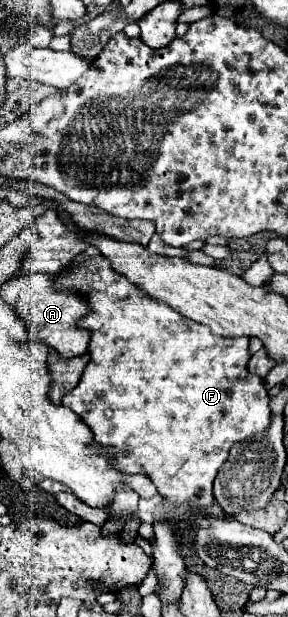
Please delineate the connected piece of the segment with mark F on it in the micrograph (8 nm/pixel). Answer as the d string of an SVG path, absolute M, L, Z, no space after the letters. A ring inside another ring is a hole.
M96 256L96 258L88 258L76 266L66 266L62 268L60 274L56 274L56 290L76 290L76 294L80 294L86 302L88 302L88 308L90 312L80 318L76 324L80 328L86 328L90 330L92 334L92 340L90 340L90 346L88 346L88 356L90 356L90 362L88 366L84 368L84 374L78 382L78 386L68 392L62 402L64 406L68 406L70 410L74 410L84 424L88 424L96 436L96 442L100 442L102 446L110 446L112 448L112 466L116 470L122 470L122 472L128 472L128 474L146 474L156 490L160 492L162 498L178 504L178 510L182 512L182 520L186 520L188 514L192 514L192 510L204 510L208 508L214 498L212 498L212 482L214 482L214 476L218 474L218 468L222 462L226 462L228 458L228 452L230 448L244 440L244 438L250 438L252 434L256 432L264 432L270 424L270 408L268 408L268 392L264 388L264 382L256 376L256 374L250 374L246 370L246 364L250 360L250 352L248 352L248 338L220 338L216 334L212 334L208 330L208 326L202 326L190 318L184 318L182 314L174 312L168 304L164 302L158 302L156 298L150 298L146 292L142 292L136 284L132 284L126 276L118 274L112 266L110 266L110 260L104 258L104 256Z

